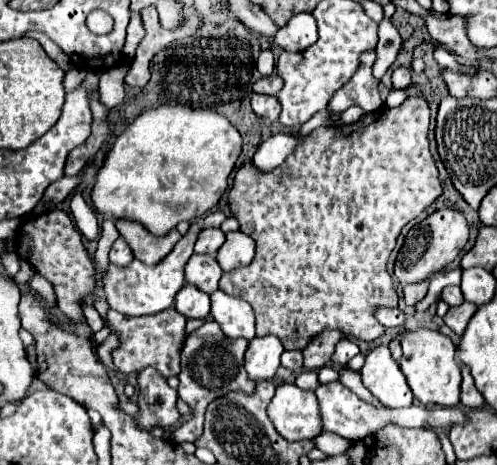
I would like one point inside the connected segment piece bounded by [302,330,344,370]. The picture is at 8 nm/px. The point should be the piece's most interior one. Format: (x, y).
(319, 351)

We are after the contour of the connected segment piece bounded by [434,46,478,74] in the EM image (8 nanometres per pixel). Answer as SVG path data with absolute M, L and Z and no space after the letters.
M438 46L438 48L434 50L434 58L436 58L436 62L438 62L442 68L448 68L448 70L452 70L452 72L464 72L464 74L476 74L476 72L478 72L476 68L458 64L456 58L454 58L446 48L442 48L442 46Z

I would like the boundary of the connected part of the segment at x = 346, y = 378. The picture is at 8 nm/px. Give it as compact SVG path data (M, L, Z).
M341 370L339 375L340 382L350 391L354 392L366 403L375 407L384 407L384 405L377 400L363 385L359 373L351 370Z

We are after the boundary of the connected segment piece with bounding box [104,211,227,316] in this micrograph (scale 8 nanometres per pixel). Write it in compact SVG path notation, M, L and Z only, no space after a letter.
M216 211L196 222L190 224L188 232L182 236L182 240L174 246L174 250L156 266L146 266L140 260L134 260L132 264L118 268L110 266L104 278L104 290L106 290L106 300L112 310L118 310L126 316L144 316L144 314L158 314L174 304L176 292L184 286L184 264L194 252L194 242L198 233L206 228L219 228L226 219L222 211Z

